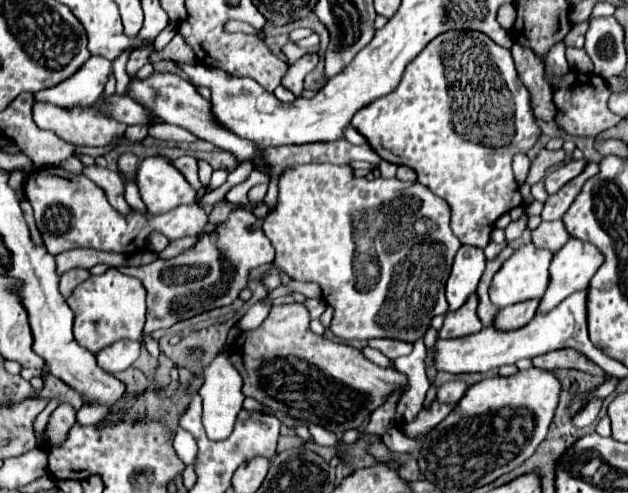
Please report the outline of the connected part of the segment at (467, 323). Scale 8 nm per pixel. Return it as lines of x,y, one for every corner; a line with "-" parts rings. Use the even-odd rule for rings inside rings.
473,292
459,310
447,312
439,338
461,338
461,336
479,332
483,328
483,324
477,316
477,302
479,302
477,292

